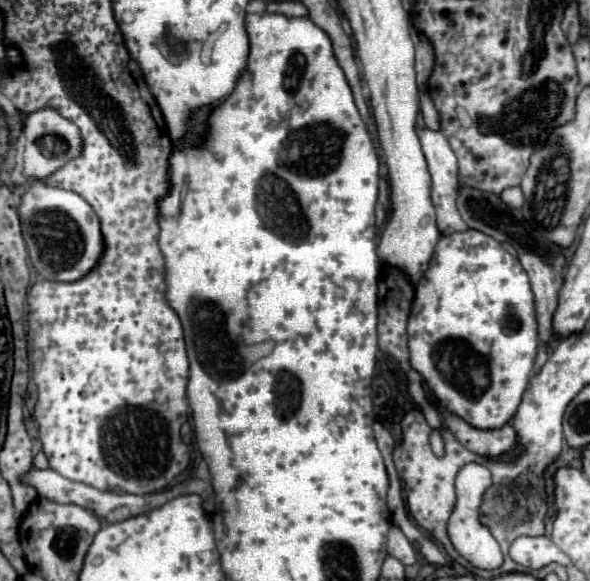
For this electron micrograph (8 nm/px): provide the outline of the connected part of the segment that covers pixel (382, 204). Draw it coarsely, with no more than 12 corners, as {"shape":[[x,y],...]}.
{"shape":[[379,180],[377,226],[387,220],[389,184]]}

